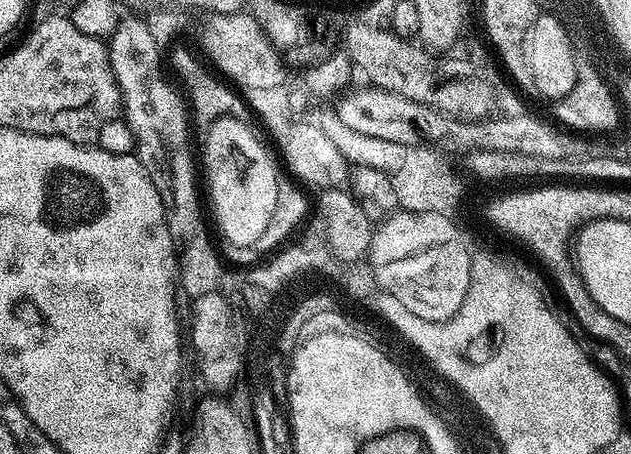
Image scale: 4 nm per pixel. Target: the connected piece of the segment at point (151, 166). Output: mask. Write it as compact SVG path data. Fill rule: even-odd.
M121 18L108 40L108 50L110 68L122 94L124 119L126 115L126 123L134 134L133 150L138 156L138 164L146 170L152 185L166 195L173 235L190 235L190 227L198 227L198 222L204 219L204 212L198 204L198 187L194 184L196 155L190 152L192 123L188 118L187 104L181 94L178 96L174 92L173 85L162 72L160 45L146 21Z

